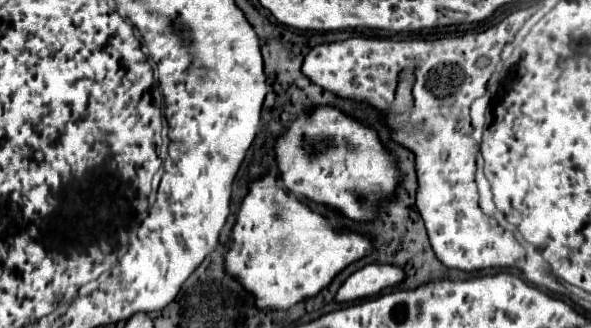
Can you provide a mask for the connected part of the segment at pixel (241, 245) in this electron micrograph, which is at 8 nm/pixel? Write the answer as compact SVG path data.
M268 171L266 175L250 181L248 193L242 199L240 211L236 215L236 223L230 233L230 247L224 253L224 269L234 277L246 291L250 291L256 299L254 305L262 311L284 311L294 307L296 303L316 297L324 287L332 283L332 279L346 269L350 263L366 257L372 249L372 239L368 235L336 229L328 223L328 219L320 213L314 213L308 205L290 197L278 183L276 175Z

